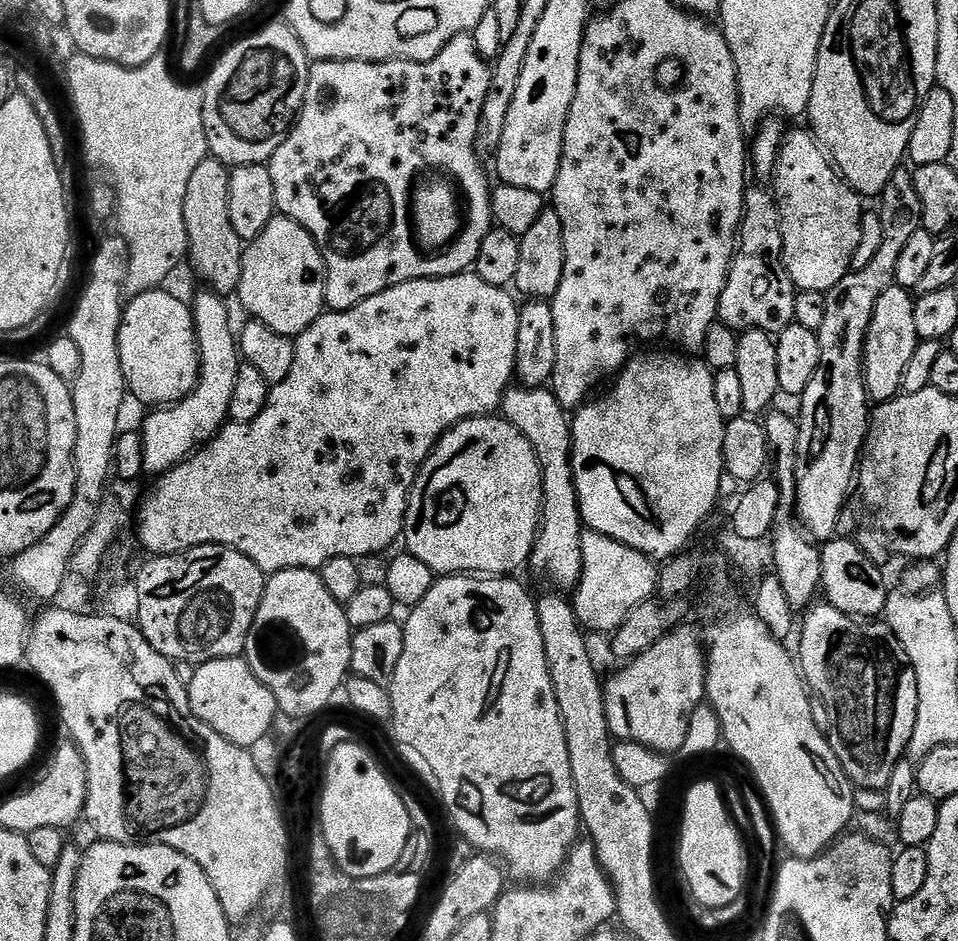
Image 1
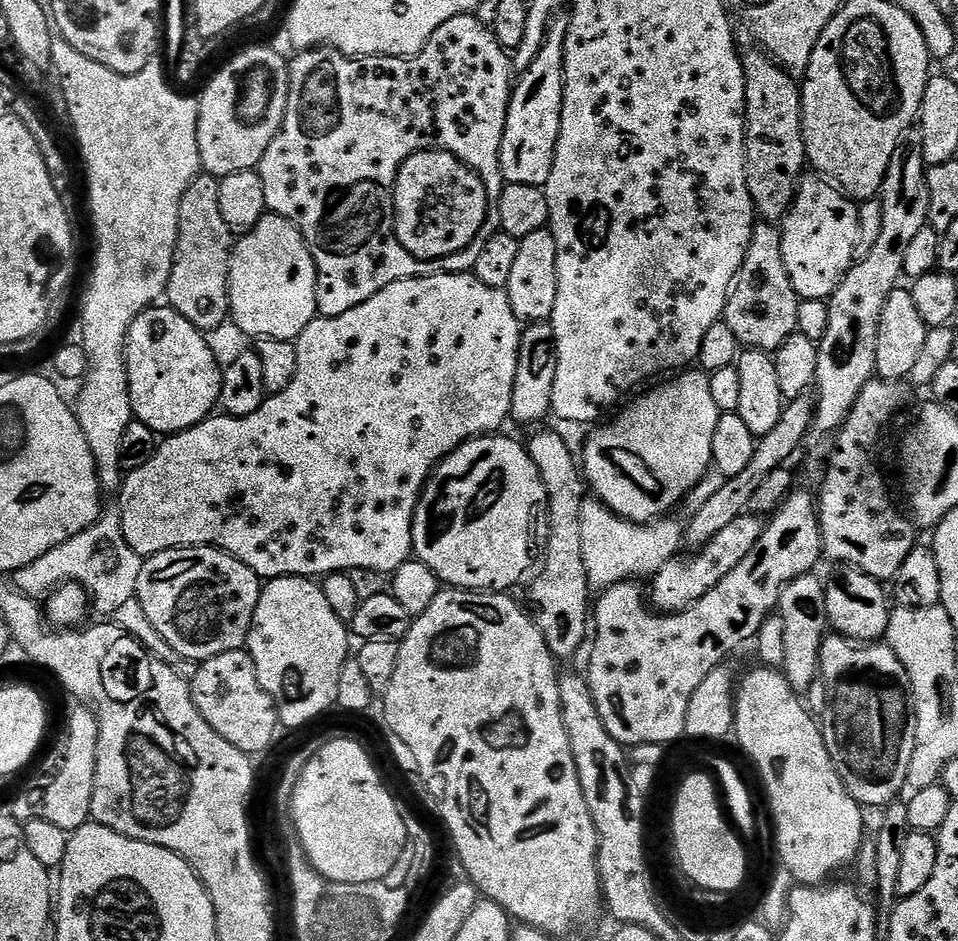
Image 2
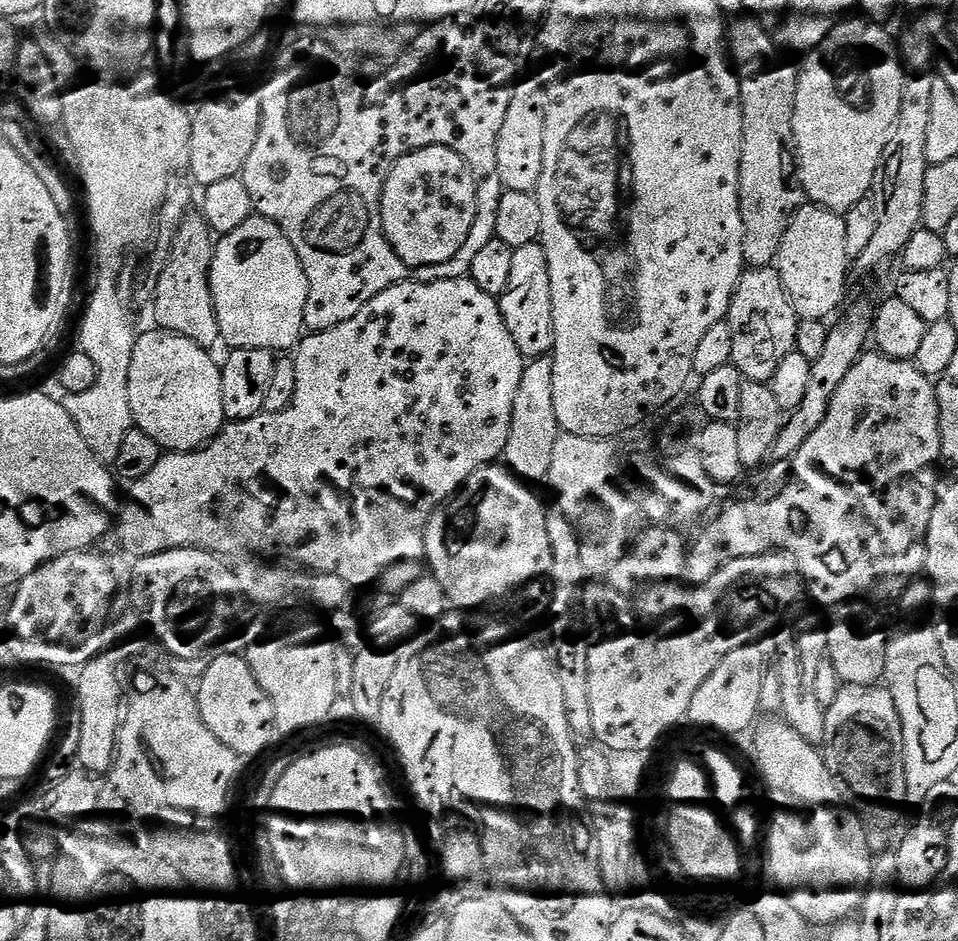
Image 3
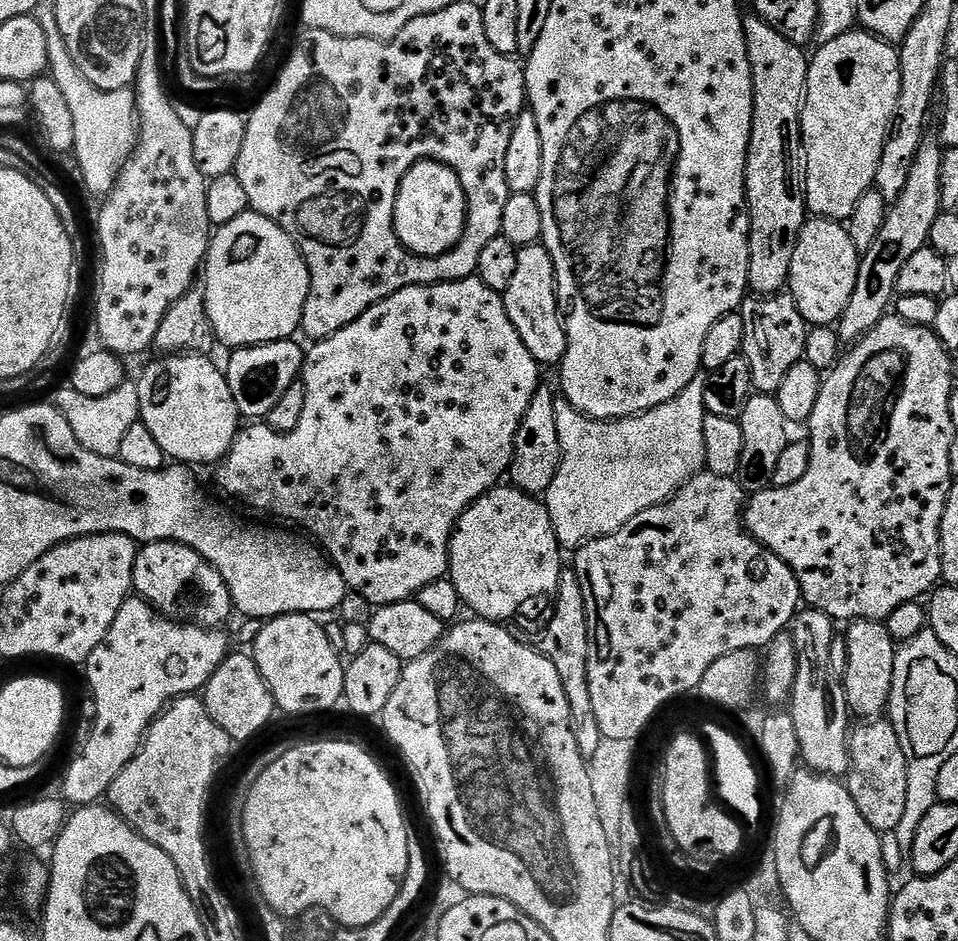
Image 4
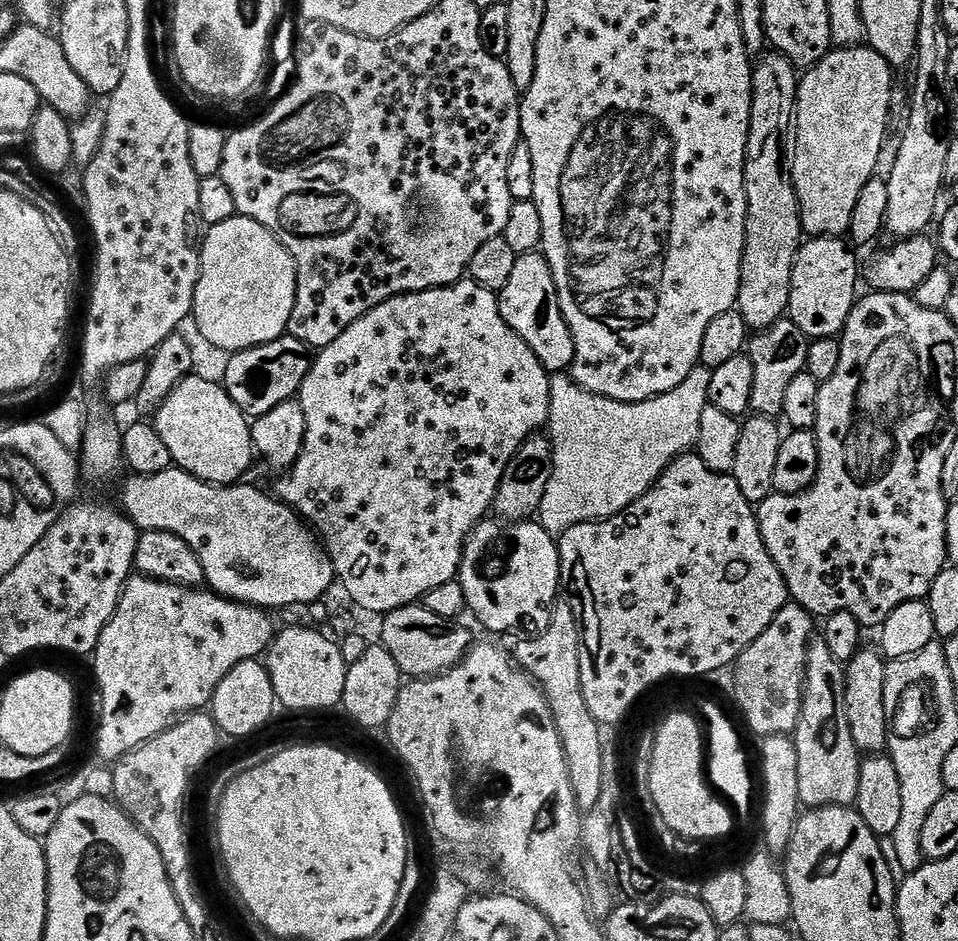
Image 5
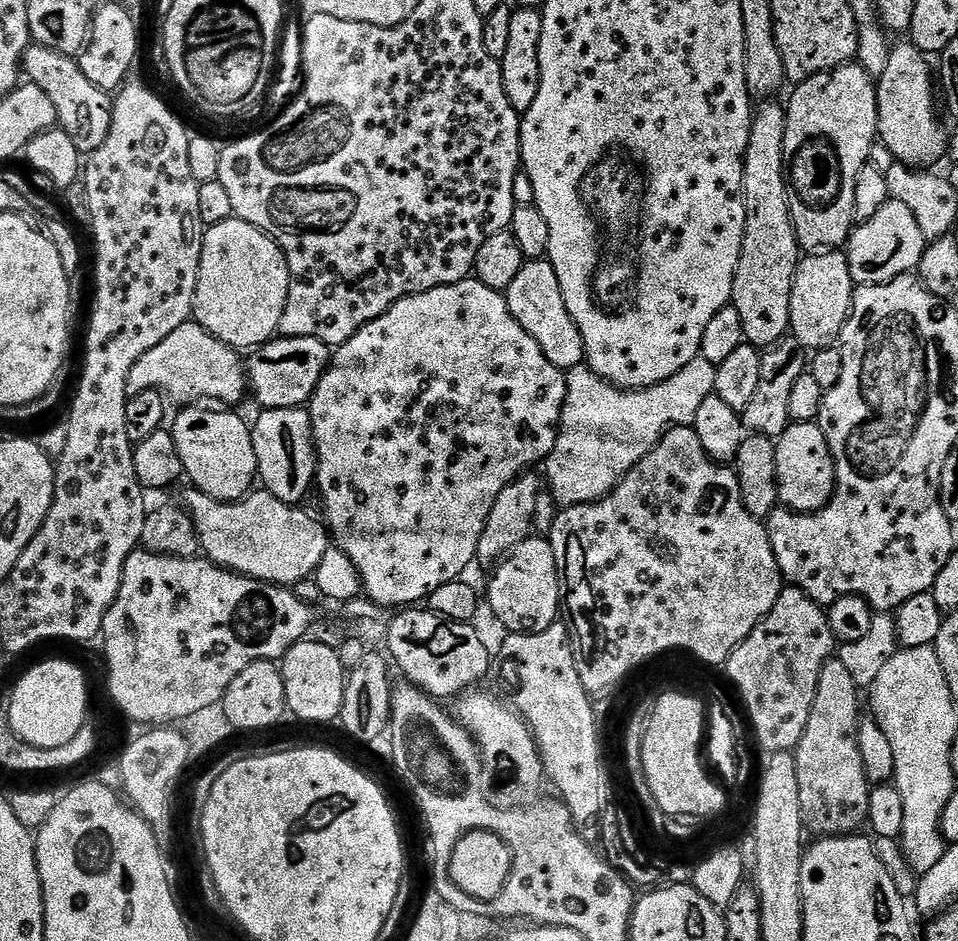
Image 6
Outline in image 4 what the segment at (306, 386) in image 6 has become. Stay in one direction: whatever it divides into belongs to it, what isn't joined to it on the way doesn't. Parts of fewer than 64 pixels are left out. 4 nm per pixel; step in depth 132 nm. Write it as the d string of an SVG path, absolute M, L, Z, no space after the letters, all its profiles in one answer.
M292 338L275 340L269 344L253 344L251 348L237 348L231 353L228 368L226 364L226 375L230 394L234 394L241 417L266 418L270 410L274 410L278 398L282 398L289 386L301 379L306 352L296 342Z

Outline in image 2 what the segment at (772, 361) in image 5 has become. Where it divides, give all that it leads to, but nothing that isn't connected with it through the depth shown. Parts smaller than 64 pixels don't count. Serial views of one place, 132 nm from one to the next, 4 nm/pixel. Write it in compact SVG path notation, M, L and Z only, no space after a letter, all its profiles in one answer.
M760 222L752 231L746 258L736 275L736 282L728 293L728 305L724 307L722 323L734 330L734 338L744 348L757 348L763 352L775 353L777 348L797 332L798 306L801 299L797 296L782 262L782 238L775 223Z

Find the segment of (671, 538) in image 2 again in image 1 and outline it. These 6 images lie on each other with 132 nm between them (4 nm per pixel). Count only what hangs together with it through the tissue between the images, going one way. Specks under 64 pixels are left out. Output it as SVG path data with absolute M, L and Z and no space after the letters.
M585 530L582 534L582 574L574 589L574 607L581 628L589 633L615 633L634 606L649 603L657 592L658 568L651 556L609 536Z

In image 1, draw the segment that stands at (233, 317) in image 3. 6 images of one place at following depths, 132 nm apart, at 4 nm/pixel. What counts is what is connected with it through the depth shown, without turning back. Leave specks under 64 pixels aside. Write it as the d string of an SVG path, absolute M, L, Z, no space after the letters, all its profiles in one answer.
M277 214L260 237L245 247L238 297L251 319L295 338L325 311L325 283L324 259L316 239L289 216Z

